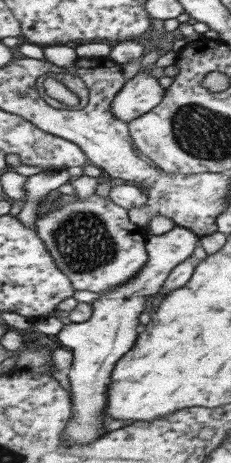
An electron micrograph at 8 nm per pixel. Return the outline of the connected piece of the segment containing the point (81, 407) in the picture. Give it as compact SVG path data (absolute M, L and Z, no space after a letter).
M177 225L169 234L159 236L150 233L149 261L141 269L141 273L121 287L103 291L92 303L93 315L89 321L65 322L65 328L57 334L58 341L75 354L72 369L66 373L71 386L73 411L71 421L65 429L65 440L71 440L73 444L87 444L109 433L103 428L101 420L107 414L105 408L109 404L109 382L113 379L117 361L125 353L129 353L137 341L139 315L145 311L145 299L153 293L160 293L171 271L193 255L199 241L201 238L195 232Z

